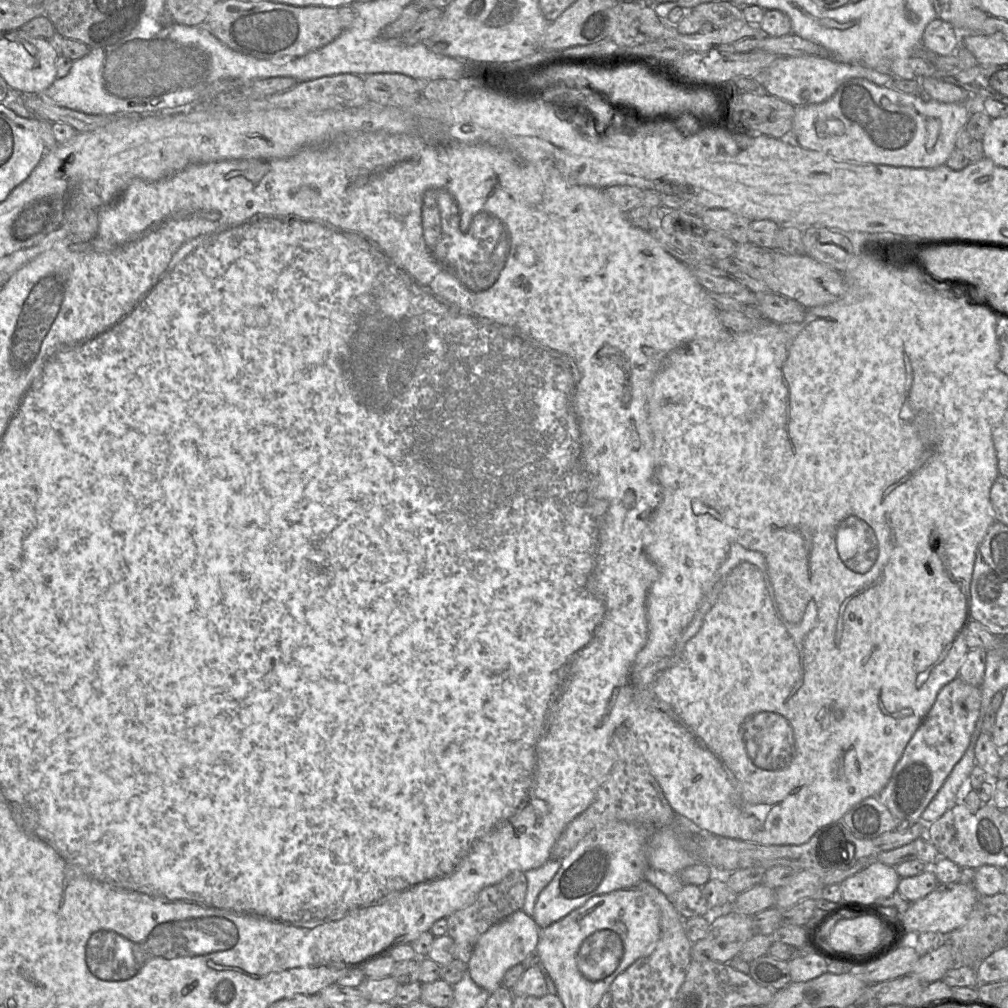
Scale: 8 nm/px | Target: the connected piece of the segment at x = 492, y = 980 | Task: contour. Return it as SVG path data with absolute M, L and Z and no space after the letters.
M522 910L516 911L492 925L479 936L474 944L467 972L471 979L489 993L502 986L505 972L534 954L540 934L540 927Z

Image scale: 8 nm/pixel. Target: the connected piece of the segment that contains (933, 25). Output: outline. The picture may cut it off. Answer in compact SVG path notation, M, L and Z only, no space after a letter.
M936 18L925 28L922 45L934 55L952 55L960 45L960 33L952 24Z

